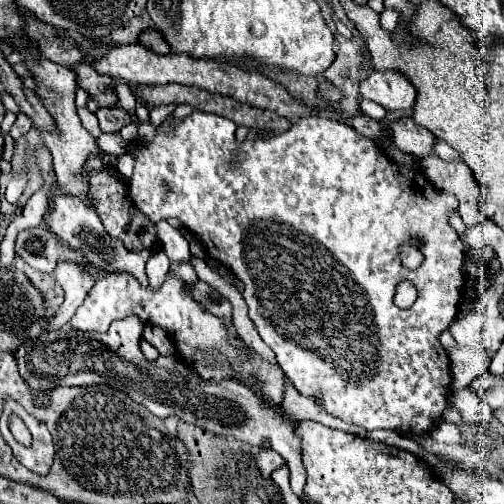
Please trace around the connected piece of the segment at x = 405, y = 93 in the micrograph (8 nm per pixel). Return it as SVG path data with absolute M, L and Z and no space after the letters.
M372 72L364 84L360 84L360 94L364 98L384 106L388 112L398 112L398 114L408 114L414 106L416 94L414 86L406 82L406 78L390 72L390 74L378 74Z

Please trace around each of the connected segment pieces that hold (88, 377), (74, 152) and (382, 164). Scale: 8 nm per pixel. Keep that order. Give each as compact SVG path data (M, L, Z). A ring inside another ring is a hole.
M128 316L110 326L108 332L80 332L80 330L56 330L50 334L40 334L24 346L18 346L16 358L20 374L36 392L36 402L46 404L42 390L54 386L94 386L106 384L120 388L134 402L144 404L154 416L168 418L176 416L188 424L208 430L218 436L232 436L244 444L262 448L264 442L276 450L290 468L290 488L302 500L306 470L302 464L302 440L294 432L298 422L290 422L282 410L270 406L248 386L234 380L202 380L184 362L174 356L160 356L148 362L140 354L140 340L144 332L144 322L136 316Z
M20 50L20 56L24 58L24 64L34 72L36 84L38 84L36 94L48 106L48 112L52 114L52 118L54 118L54 122L58 126L58 134L40 132L40 136L46 142L46 148L50 150L50 154L54 158L54 172L56 172L58 184L62 186L62 192L64 194L74 194L74 196L82 198L86 202L86 206L90 206L90 202L86 198L88 182L86 180L80 180L80 172L82 172L82 166L84 166L88 154L100 154L102 150L96 146L94 138L84 130L80 118L76 114L76 106L74 106L74 92L77 89L76 74L72 68L54 64L50 60L44 60L42 56L40 56L40 62L38 64L32 64L32 60L28 58L28 50Z
M192 112L188 118L184 118L184 122L178 124L176 138L166 138L158 132L152 144L130 146L130 150L134 150L134 156L136 156L136 168L130 178L130 194L134 198L134 204L152 222L166 220L172 216L180 218L184 226L190 232L194 232L200 238L200 242L206 246L208 256L228 266L230 272L236 274L246 284L242 296L248 304L248 316L254 322L260 338L276 354L276 360L280 368L284 370L286 378L300 394L314 398L330 416L356 424L368 432L388 428L388 430L402 432L406 436L424 436L440 422L440 414L444 412L448 404L450 382L452 382L450 362L444 348L438 342L438 336L458 316L458 308L460 308L462 292L466 284L464 272L462 272L464 242L448 226L448 214L458 208L456 198L450 192L438 190L420 172L390 162L382 154L382 150L374 144L374 140L360 136L354 128L330 118L320 118L320 116L298 118L294 126L284 134L278 134L274 138L248 138L242 144L236 142L234 130L236 126L228 118L206 114L206 112ZM404 244L424 254L424 262L416 270L406 268L400 260L400 248ZM400 276L408 276L408 280L418 290L418 300L408 310L402 310L394 304L394 290L396 290L396 284L400 282Z

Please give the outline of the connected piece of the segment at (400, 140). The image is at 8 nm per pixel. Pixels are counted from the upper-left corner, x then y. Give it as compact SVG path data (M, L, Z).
M402 118L402 122L390 122L390 130L394 132L394 144L414 158L422 160L434 154L436 136L422 126L416 126L412 118Z

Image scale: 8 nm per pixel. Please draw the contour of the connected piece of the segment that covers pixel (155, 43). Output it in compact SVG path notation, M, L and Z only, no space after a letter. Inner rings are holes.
M146 28L138 34L138 42L144 44L146 48L150 48L156 54L170 54L170 46L166 46L166 42L162 40L162 36L158 34L158 30L154 28Z

